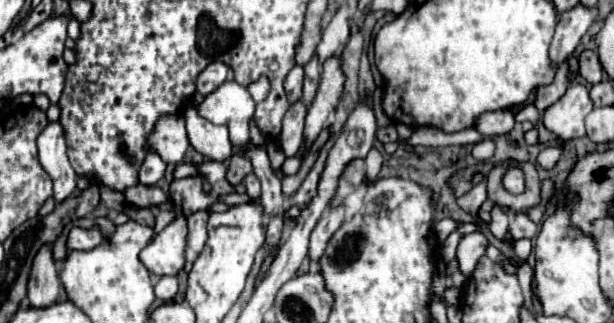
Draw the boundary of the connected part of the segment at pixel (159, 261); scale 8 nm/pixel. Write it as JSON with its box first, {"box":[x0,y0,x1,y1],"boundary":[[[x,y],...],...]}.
{"box":[140,213,188,275],"boundary":[[[178,213],[176,219],[164,227],[148,247],[142,249],[140,261],[146,265],[148,271],[154,275],[178,275],[184,265],[184,247],[188,237],[188,221],[186,215]]]}

